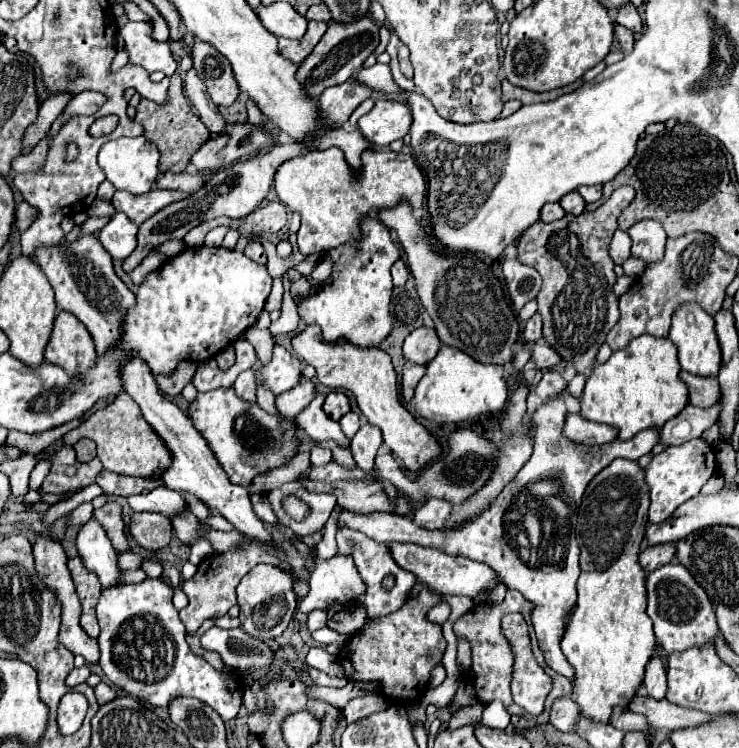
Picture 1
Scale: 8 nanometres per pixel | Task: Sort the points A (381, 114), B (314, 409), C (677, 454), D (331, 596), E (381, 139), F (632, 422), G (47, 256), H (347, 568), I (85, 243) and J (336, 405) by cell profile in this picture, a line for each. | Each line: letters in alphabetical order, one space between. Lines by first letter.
A E
B
C
D H
F
G I
J

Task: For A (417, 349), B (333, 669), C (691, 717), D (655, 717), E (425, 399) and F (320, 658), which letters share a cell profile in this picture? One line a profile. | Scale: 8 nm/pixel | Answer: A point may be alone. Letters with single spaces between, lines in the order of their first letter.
A
B F
C D
E

